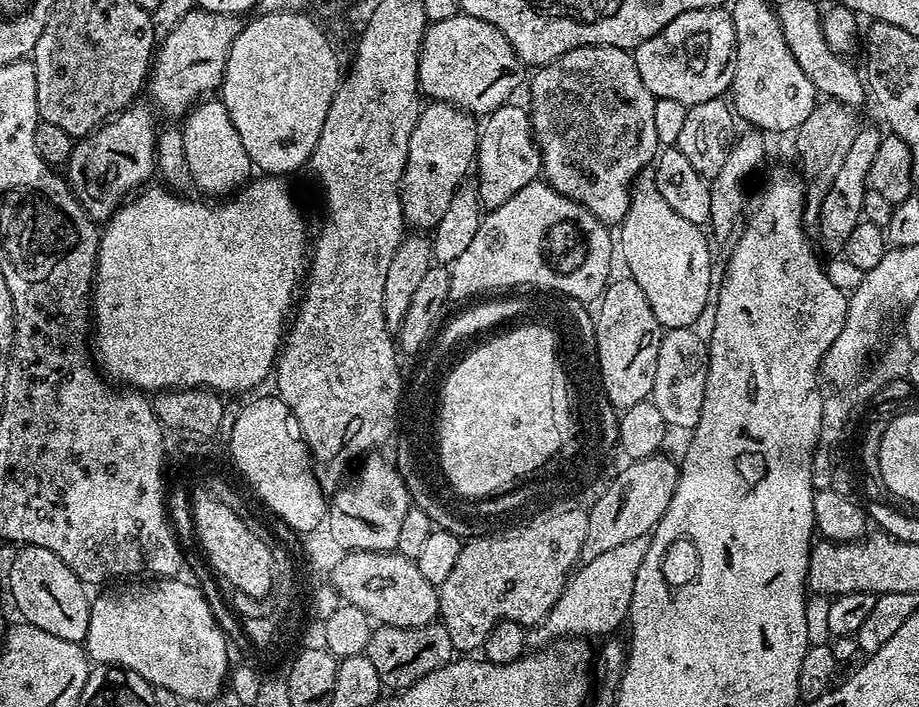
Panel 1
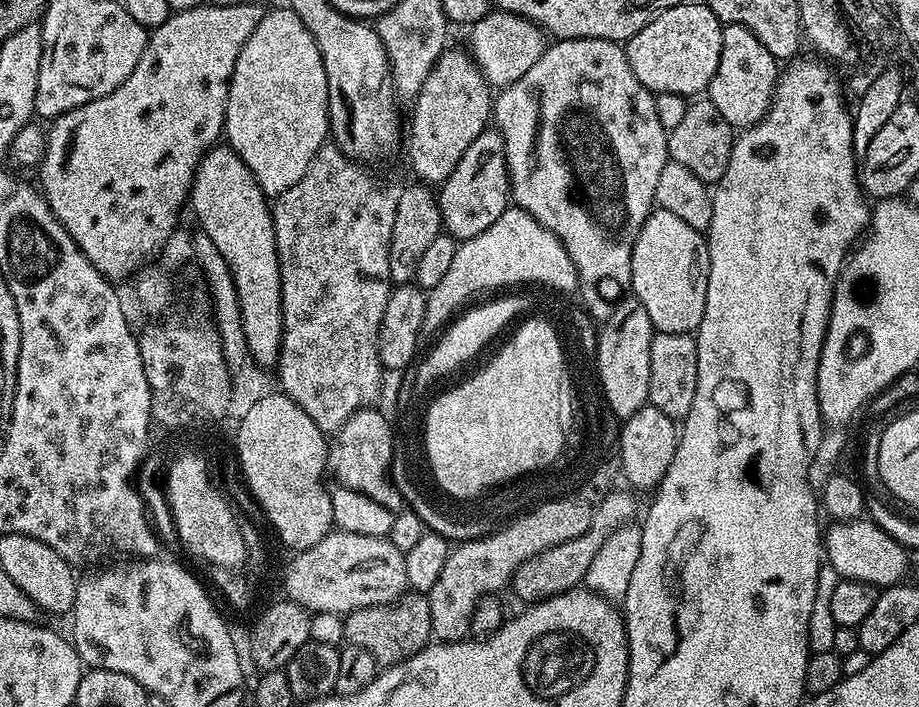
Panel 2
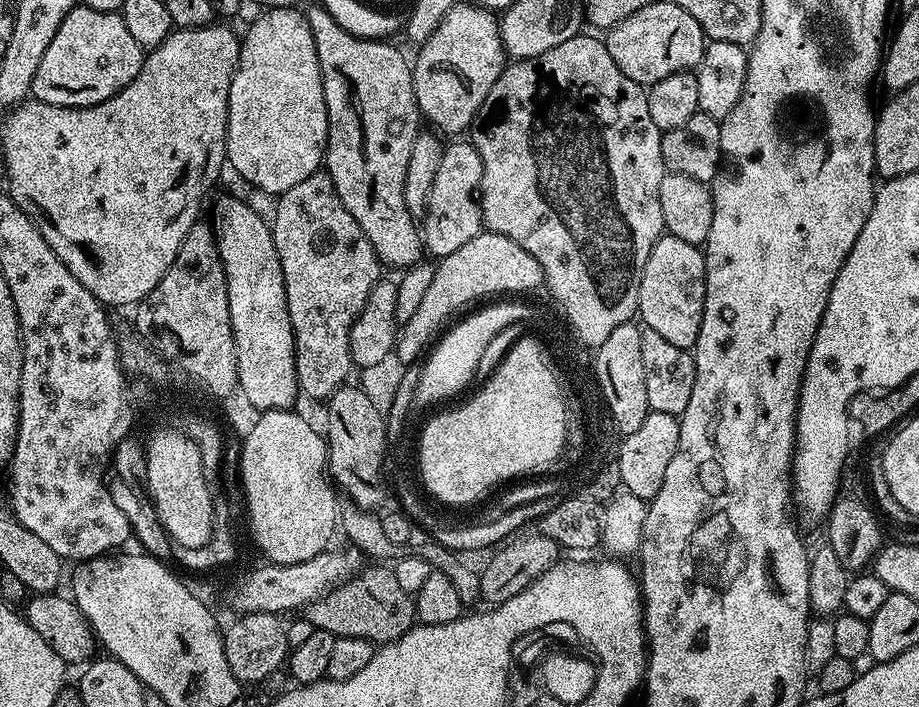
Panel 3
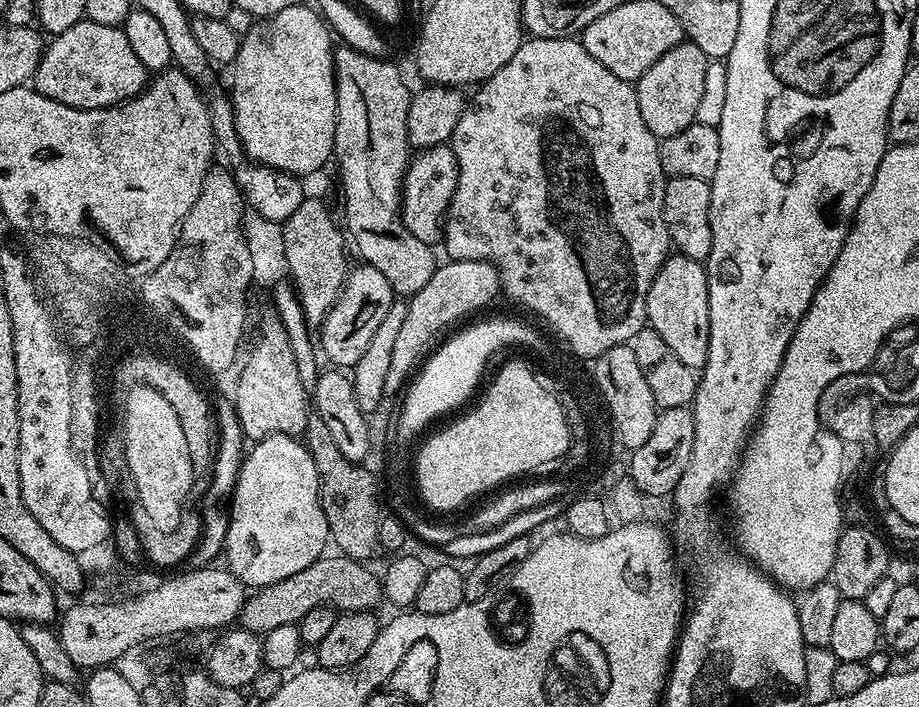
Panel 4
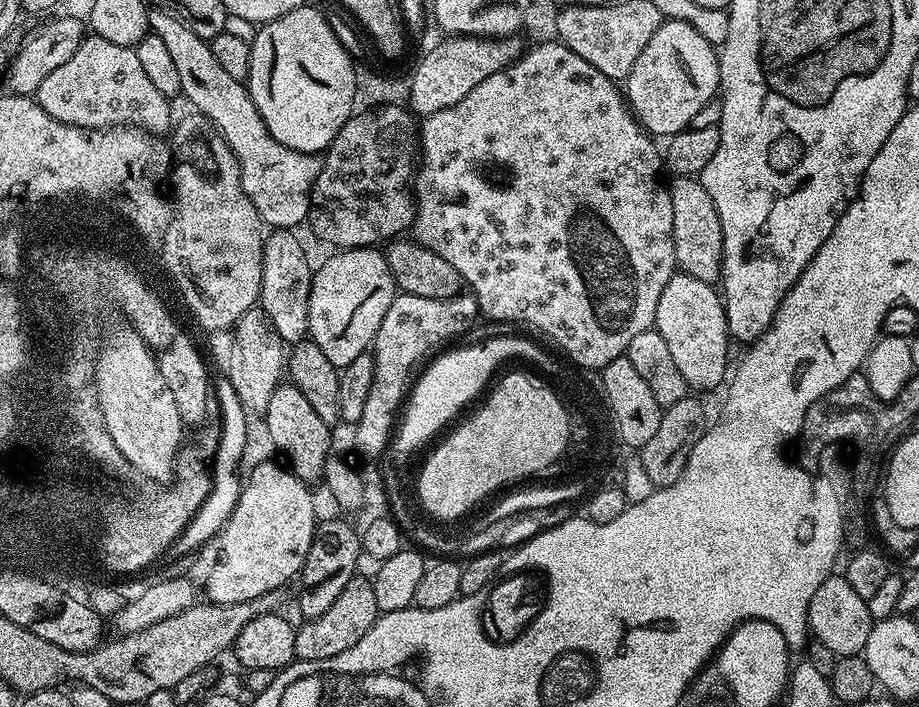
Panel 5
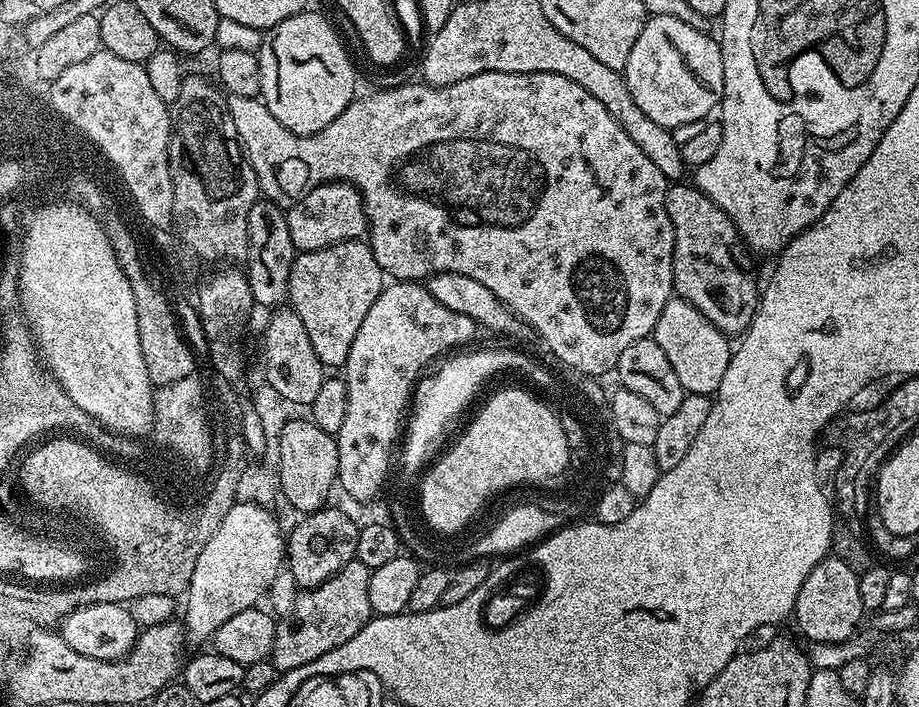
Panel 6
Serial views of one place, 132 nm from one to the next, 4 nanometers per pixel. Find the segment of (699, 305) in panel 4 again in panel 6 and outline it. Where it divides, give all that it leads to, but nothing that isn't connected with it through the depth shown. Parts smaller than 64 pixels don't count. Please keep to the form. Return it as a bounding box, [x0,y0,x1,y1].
[651,298,733,397]

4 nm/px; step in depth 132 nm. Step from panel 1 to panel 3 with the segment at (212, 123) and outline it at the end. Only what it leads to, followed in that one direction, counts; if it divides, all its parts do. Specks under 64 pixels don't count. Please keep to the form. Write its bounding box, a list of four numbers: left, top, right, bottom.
[210,196,298,412]

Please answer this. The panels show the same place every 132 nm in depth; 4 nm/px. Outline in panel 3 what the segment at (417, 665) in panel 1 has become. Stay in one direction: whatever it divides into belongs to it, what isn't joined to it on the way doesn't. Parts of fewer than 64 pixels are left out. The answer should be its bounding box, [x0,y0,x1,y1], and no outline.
[303,567,417,646]

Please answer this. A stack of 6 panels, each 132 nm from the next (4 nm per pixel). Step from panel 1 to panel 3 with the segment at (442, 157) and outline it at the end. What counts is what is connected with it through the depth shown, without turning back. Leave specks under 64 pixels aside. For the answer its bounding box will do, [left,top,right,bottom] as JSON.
[412,2,506,137]

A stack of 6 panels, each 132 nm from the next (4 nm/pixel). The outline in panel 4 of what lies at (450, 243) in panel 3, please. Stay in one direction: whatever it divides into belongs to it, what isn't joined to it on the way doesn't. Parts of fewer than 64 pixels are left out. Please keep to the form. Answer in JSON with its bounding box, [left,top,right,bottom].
[400,143,458,246]

